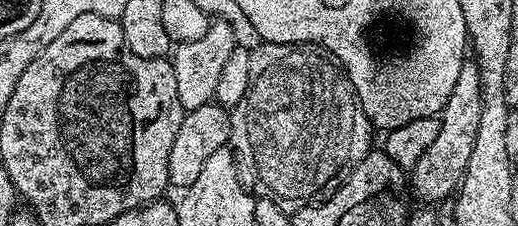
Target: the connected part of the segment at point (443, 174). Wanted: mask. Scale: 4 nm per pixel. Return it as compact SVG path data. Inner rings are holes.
M467 61L463 69L459 69L455 89L451 89L451 97L447 97L447 105L439 116L441 124L435 142L428 147L427 153L423 153L423 157L419 157L419 161L415 161L411 169L413 191L423 202L437 203L445 198L448 200L451 193L456 192L461 186L467 161L471 161L471 149L475 146L475 137L479 134L481 117L483 117L483 97L480 73L476 62Z

